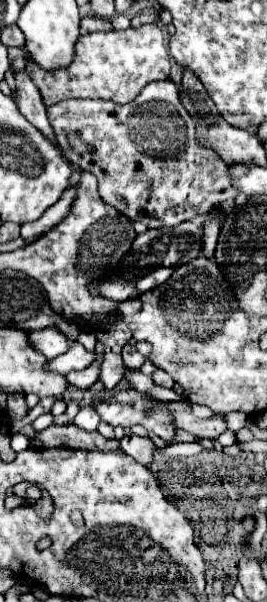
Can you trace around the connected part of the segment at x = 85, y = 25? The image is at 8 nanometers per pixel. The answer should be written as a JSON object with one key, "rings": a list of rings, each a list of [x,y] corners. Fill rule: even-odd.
{"rings":[[[86,16],[80,22],[80,34],[90,34],[90,32],[108,32],[112,30],[110,20],[96,18],[96,16]]]}

